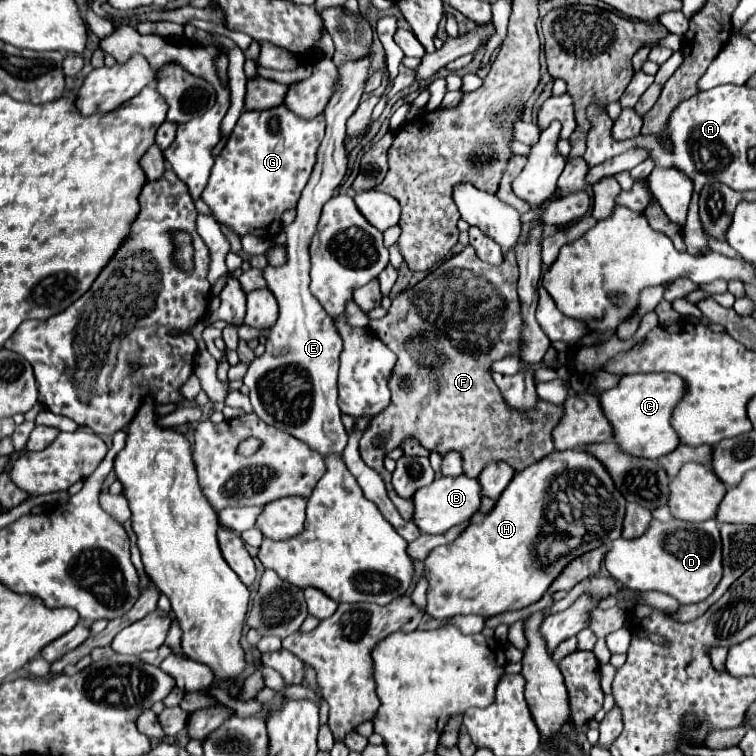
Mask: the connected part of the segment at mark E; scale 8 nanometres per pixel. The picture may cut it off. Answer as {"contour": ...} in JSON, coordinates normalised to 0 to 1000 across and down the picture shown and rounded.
{"contour":[[[488,75],[464,81],[448,91],[451,110],[443,118],[435,139],[430,142],[433,179],[419,200],[419,216],[411,237],[393,266],[393,287],[377,300],[380,308],[380,348],[374,353],[351,353],[348,364],[356,385],[369,401],[369,422],[353,440],[351,467],[337,472],[321,507],[329,512],[332,536],[340,552],[351,560],[385,573],[403,583],[411,594],[430,599],[451,599],[459,589],[459,573],[451,560],[446,536],[446,488],[454,464],[451,443],[443,425],[430,414],[425,401],[409,385],[409,313],[414,313],[427,271],[440,261],[443,250],[454,242],[459,229],[459,200],[454,194],[456,163],[472,144],[480,115],[485,107]]]}

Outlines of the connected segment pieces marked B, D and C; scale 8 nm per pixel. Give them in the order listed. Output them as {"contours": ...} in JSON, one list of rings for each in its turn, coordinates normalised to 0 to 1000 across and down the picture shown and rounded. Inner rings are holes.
{"contours":[[[[618,628],[583,631],[583,634],[575,634],[570,642],[557,644],[546,655],[546,665],[549,665],[549,679],[546,679],[549,694],[560,705],[581,708],[581,705],[594,702],[599,694],[607,694],[626,684],[626,679],[636,668],[636,647],[634,647],[634,639]]],[[[861,689],[861,697],[851,710],[821,710],[811,716],[806,731],[800,734],[800,750],[819,774],[835,782],[874,782],[893,790],[901,800],[925,798],[943,784],[956,758],[948,689]]],[[[843,493],[827,496],[816,512],[800,517],[795,528],[795,541],[811,565],[811,583],[821,599],[837,604],[872,607],[880,599],[888,599],[898,583],[896,573],[885,562],[885,552],[896,528],[906,520],[906,504],[890,493]]]]}

